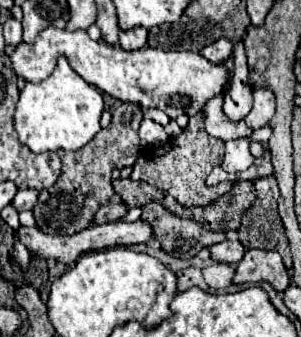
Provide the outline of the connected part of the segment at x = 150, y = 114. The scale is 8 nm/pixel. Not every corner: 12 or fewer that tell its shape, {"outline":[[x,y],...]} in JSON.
{"outline":[[157,108],[143,110],[145,120],[161,126],[169,122],[169,116]]}

